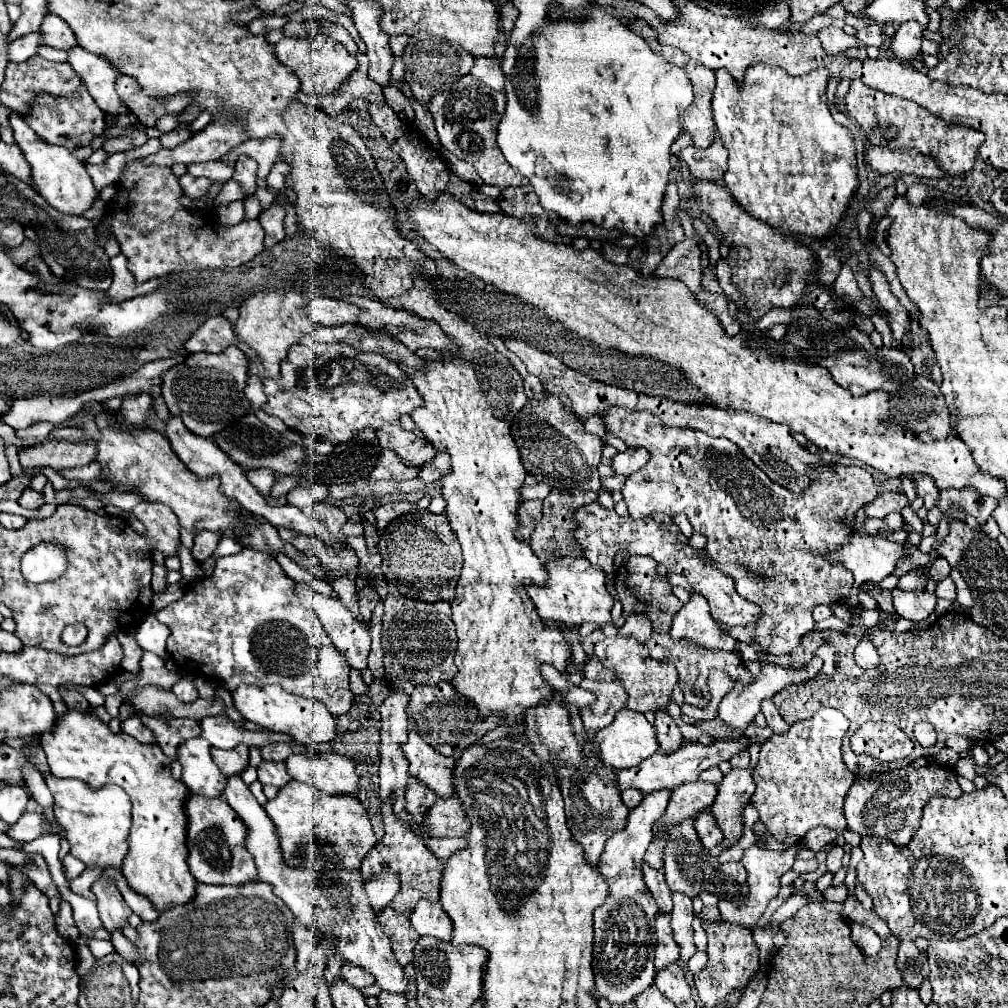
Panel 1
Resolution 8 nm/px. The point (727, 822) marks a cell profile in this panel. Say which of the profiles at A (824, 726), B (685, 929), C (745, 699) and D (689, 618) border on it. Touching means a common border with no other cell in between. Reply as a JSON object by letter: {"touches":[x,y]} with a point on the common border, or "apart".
{"A":{"touches":[754,784]},"B":"apart","C":"apart","D":"apart"}

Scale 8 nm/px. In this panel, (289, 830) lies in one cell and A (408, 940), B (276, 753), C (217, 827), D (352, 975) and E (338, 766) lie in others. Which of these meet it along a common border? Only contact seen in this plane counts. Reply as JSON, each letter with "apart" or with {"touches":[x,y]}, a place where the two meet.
{"A":{"touches":[365,855]},"B":"apart","C":"apart","D":"apart","E":{"touches":[322,791]}}

